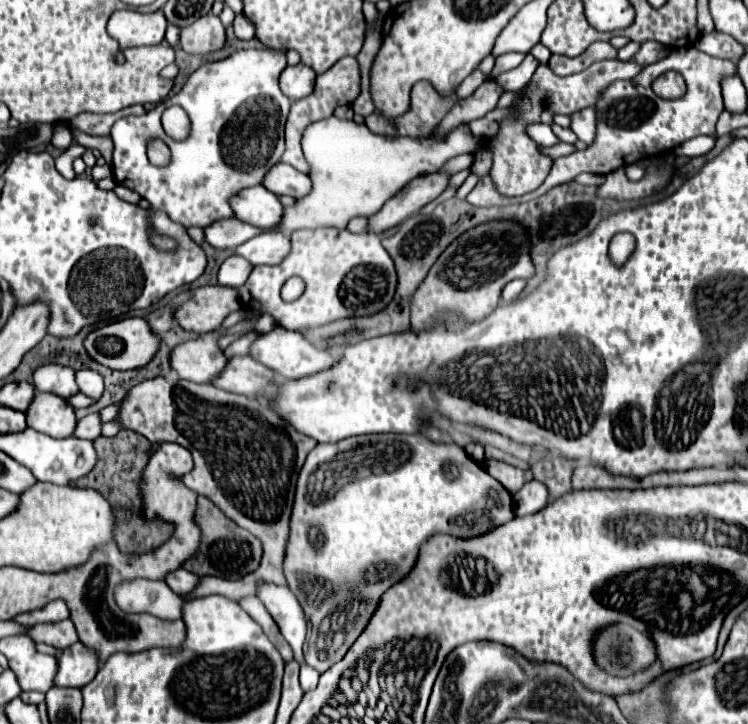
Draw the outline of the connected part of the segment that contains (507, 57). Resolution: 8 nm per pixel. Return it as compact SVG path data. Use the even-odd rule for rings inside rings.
M510 52L510 54L502 54L502 56L498 56L498 58L496 58L496 66L494 66L494 70L492 70L492 76L516 68L524 58L525 54L520 54L520 52Z

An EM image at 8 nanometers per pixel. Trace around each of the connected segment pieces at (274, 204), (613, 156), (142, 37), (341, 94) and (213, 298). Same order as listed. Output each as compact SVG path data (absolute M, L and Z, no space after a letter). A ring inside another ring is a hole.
M252 186L242 190L238 196L230 200L236 218L242 218L244 222L270 230L282 220L284 206L280 204L280 198L266 190L264 186Z
M694 46L688 48L678 48L672 50L666 58L646 66L636 78L632 80L620 80L608 86L598 100L598 130L596 130L596 140L590 144L586 150L574 152L570 156L556 158L552 164L552 170L544 184L522 196L522 198L504 198L498 192L494 192L494 184L490 176L482 176L476 188L468 194L468 202L478 206L478 208L488 208L488 206L508 206L508 204L522 204L536 200L544 196L548 190L572 182L578 174L582 172L592 172L592 174L610 174L618 168L630 166L634 162L640 162L644 158L654 158L654 156L664 156L666 152L672 152L676 146L682 142L696 138L696 136L712 136L716 138L716 122L718 116L724 110L722 104L722 94L720 94L720 78L726 76L732 70L730 60L720 60L712 58ZM666 72L678 72L686 80L686 94L674 100L666 100L654 94L652 82L666 74Z
M118 10L108 20L108 32L122 48L160 44L166 32L166 18L162 12L142 14L136 10Z
M346 56L346 58L338 60L328 72L320 74L316 78L314 92L310 96L306 96L304 100L294 102L292 108L290 108L290 116L286 120L286 150L282 154L282 162L294 166L300 172L310 172L310 168L306 164L306 158L302 154L302 148L300 148L300 138L302 138L306 126L310 126L316 120L330 118L334 114L336 106L352 104L358 98L358 92L360 92L360 66L358 66L358 60L352 58L352 56Z
M202 286L196 288L192 300L176 310L174 318L182 328L190 332L208 334L220 330L224 318L240 308L242 304L238 290L226 286Z

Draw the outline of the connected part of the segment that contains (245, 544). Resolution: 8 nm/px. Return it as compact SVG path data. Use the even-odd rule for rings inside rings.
M198 496L196 522L202 528L202 544L196 554L196 560L184 562L182 568L198 576L222 576L226 580L240 580L242 574L246 576L258 568L262 558L260 540L254 534L246 532L244 528L238 528L238 524L226 520L226 516L222 516L222 510L206 496Z

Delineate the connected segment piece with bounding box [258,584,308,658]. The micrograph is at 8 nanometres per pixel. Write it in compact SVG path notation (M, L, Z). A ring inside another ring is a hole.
M262 584L262 588L258 588L258 598L264 602L266 610L278 624L282 636L292 646L294 654L300 658L302 644L304 644L306 632L308 632L308 622L306 622L306 616L302 612L302 606L298 604L296 596L284 586Z

